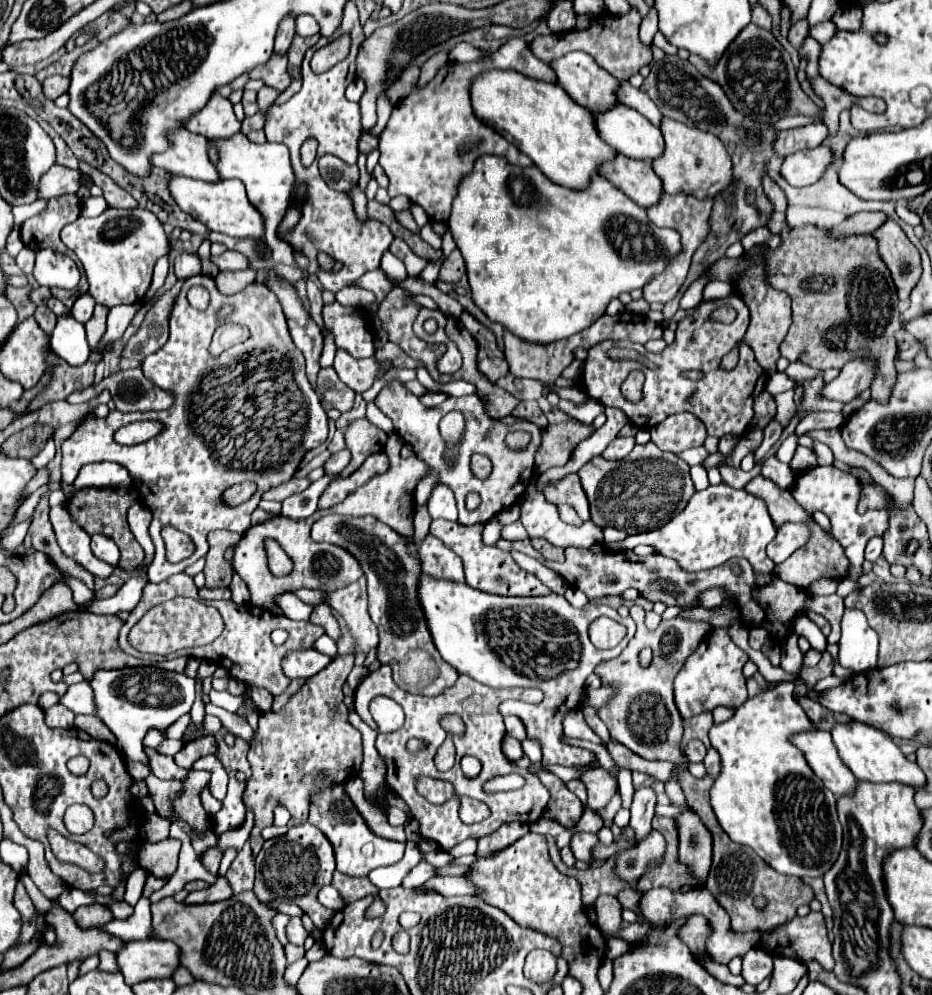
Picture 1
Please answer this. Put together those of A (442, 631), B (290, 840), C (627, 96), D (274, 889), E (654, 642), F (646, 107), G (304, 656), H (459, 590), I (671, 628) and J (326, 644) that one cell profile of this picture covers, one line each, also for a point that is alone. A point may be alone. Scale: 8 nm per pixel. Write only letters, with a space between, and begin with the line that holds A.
A H
B D
C F
E I
G
J

